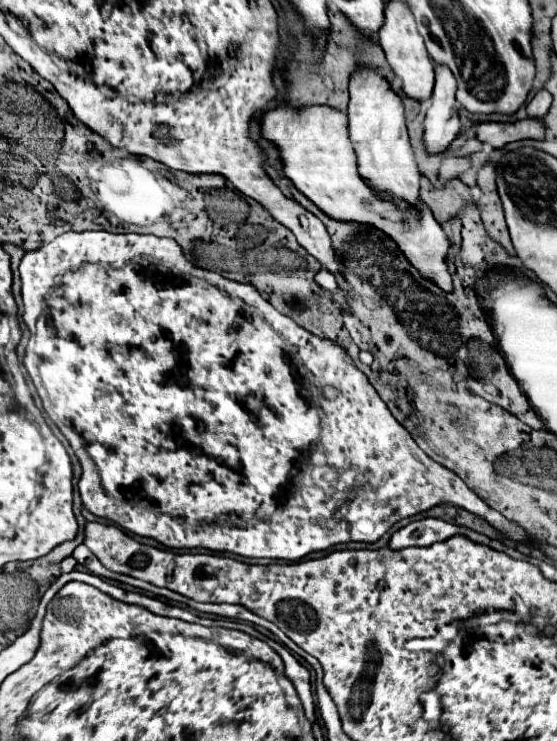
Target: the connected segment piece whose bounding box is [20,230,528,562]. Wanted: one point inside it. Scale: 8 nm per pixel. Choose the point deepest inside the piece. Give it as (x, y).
(194, 406)

